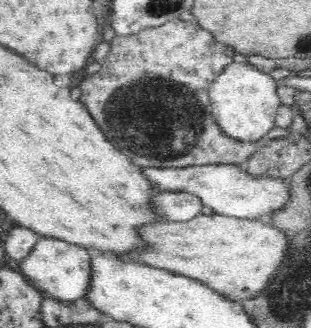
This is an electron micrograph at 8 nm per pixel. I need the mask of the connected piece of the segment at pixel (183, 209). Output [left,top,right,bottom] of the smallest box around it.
[154,192,202,221]

